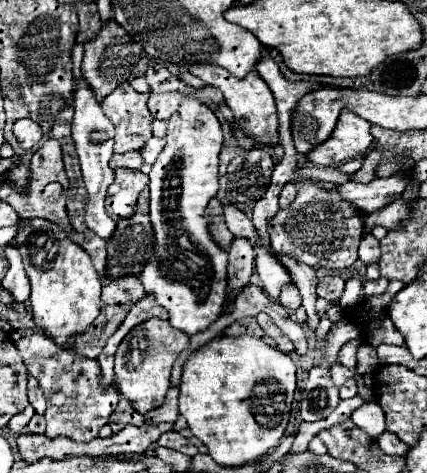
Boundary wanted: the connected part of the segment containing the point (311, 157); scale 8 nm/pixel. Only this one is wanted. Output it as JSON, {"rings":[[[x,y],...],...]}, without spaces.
{"rings":[[[344,109],[338,117],[336,129],[332,131],[330,139],[314,147],[306,153],[306,159],[314,165],[328,167],[328,165],[340,165],[344,159],[354,159],[362,153],[366,153],[374,143],[374,137],[370,135],[370,123],[356,113]]]}

